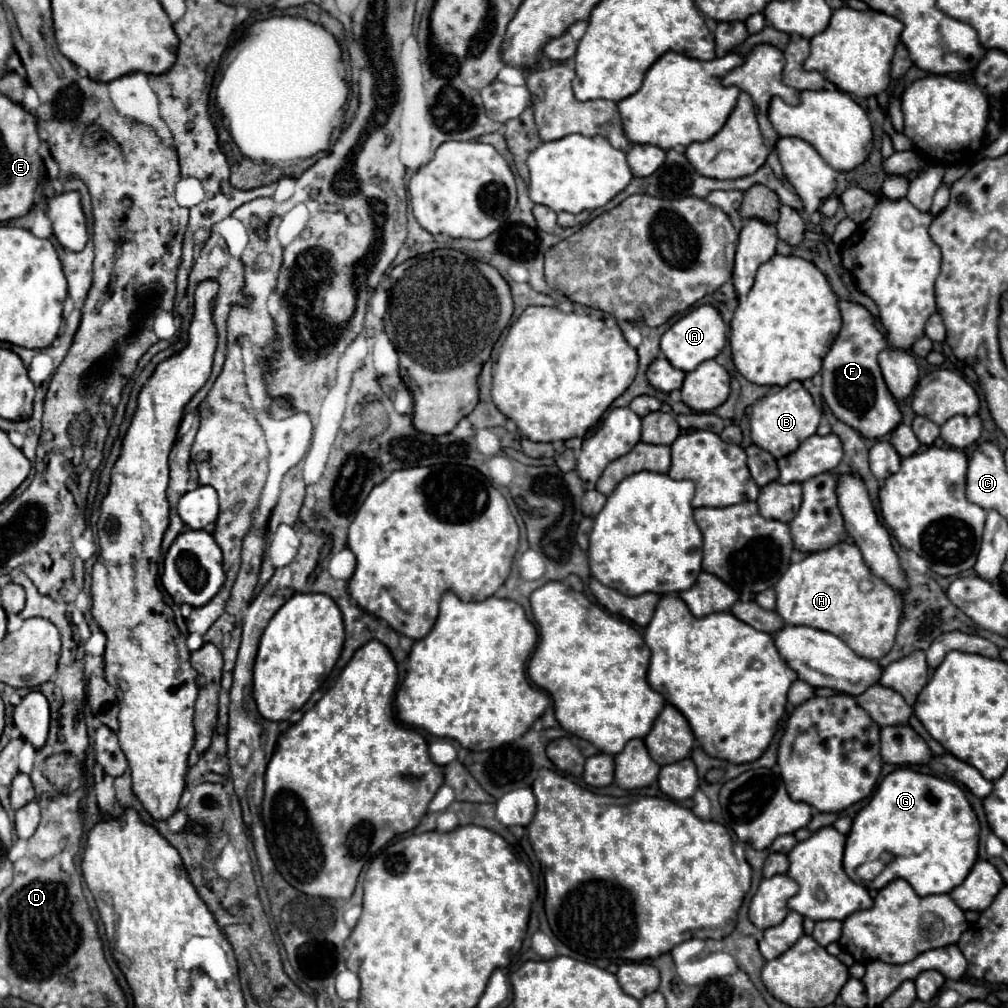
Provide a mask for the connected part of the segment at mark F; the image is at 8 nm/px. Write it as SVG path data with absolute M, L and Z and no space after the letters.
M839 299L839 309L843 315L843 327L823 359L823 399L833 411L833 415L859 431L863 437L879 439L891 433L901 423L901 411L897 399L887 389L877 355L887 347L887 339L875 327L873 315L859 303Z

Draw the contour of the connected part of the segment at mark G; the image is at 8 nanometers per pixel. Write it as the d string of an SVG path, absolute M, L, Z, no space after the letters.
M895 769L889 773L873 793L867 807L863 807L847 835L843 867L851 877L857 877L867 887L877 883L877 891L889 881L901 877L921 895L949 893L961 885L977 861L979 845L979 821L973 813L963 789L953 781L943 781L933 775L925 775L913 769Z

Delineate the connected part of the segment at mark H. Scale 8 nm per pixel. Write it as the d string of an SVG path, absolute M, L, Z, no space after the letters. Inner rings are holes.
M837 543L825 551L811 553L799 563L793 563L787 573L775 585L777 613L787 625L807 625L837 635L859 657L879 661L887 655L895 643L899 619L901 619L901 595L885 581L875 583L873 591L861 593L857 589L861 579L877 581L867 569L863 555L853 543Z

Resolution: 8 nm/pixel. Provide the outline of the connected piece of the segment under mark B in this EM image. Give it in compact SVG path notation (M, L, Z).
M791 381L779 393L767 395L751 407L751 439L755 445L779 459L793 453L807 437L815 435L819 421L821 411L815 407L813 397L805 391L801 381Z

